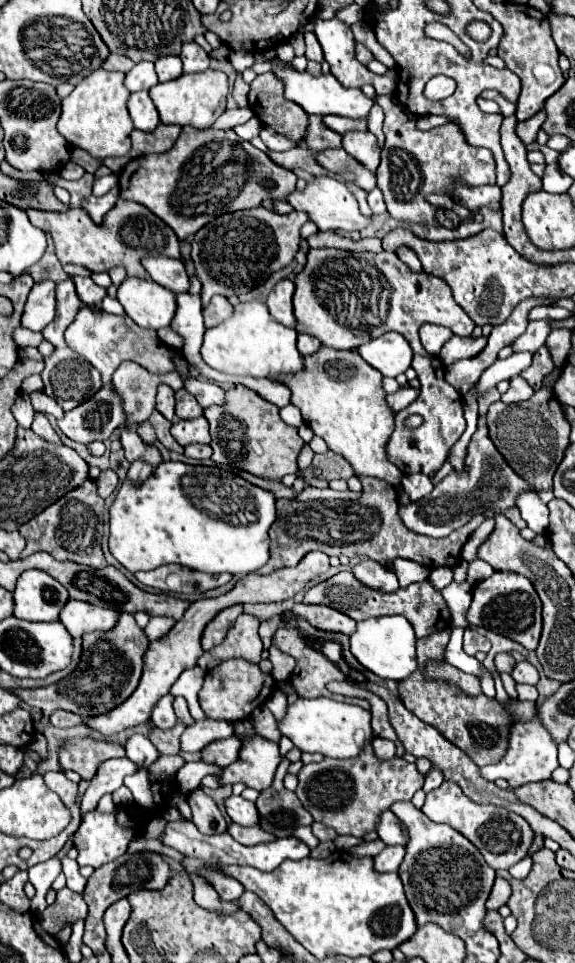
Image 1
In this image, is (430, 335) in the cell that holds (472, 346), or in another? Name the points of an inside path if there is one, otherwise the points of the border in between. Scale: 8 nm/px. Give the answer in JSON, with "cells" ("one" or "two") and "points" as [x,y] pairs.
{"cells":"two","points":[[436,358],[439,356],[442,346],[444,346],[444,344],[453,335]]}

